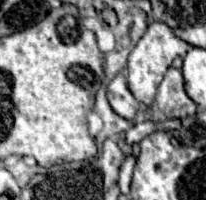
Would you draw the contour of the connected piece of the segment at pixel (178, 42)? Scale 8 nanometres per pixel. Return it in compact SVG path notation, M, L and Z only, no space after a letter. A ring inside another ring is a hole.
M154 21L148 25L144 37L136 43L136 47L132 49L130 57L128 57L128 67L126 67L126 77L128 77L128 85L130 85L130 91L132 95L144 103L144 105L152 105L154 101L154 95L156 95L156 89L158 89L158 83L162 81L166 69L172 65L172 61L176 57L184 57L188 53L190 45L182 39L178 39L174 35L174 31L170 31L170 27L166 27L166 23L162 21Z

